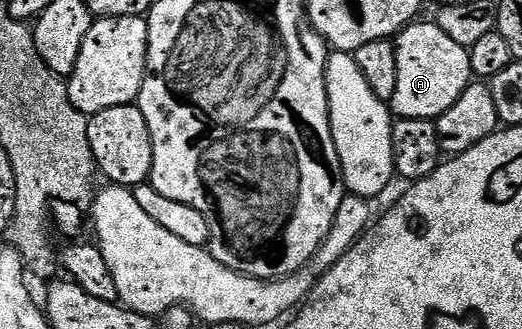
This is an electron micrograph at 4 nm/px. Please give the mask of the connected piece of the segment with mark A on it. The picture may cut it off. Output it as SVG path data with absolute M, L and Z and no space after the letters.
M422 20L407 25L396 37L396 95L392 113L398 119L434 121L444 115L444 111L448 111L448 107L452 107L452 103L456 103L472 83L470 50L444 35L433 20Z

